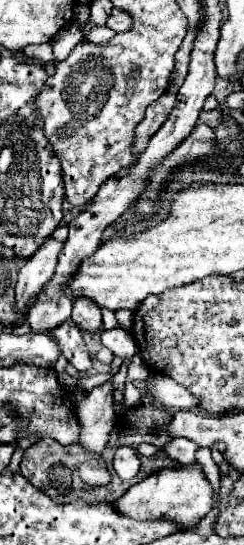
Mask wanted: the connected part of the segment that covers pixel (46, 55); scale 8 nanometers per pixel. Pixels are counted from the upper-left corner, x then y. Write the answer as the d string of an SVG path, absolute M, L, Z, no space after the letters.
M36 44L36 46L26 46L22 50L28 58L38 58L42 64L50 64L54 62L54 54L52 54L52 44Z

